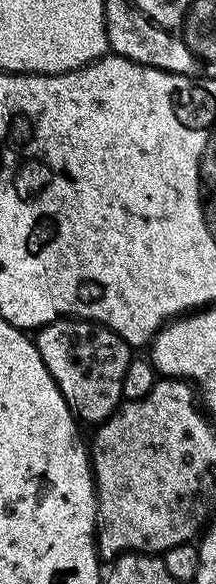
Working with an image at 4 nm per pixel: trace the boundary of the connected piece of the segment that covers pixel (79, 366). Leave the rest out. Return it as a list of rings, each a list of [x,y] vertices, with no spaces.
[[[59,319],[49,321],[47,325],[42,326],[33,334],[32,340],[34,346],[40,351],[40,359],[44,359],[44,367],[48,367],[48,375],[52,375],[60,395],[64,395],[64,403],[68,403],[75,418],[83,426],[101,425],[113,415],[115,409],[123,404],[124,371],[128,371],[128,363],[132,360],[132,349],[111,329],[97,325],[95,321]]]

